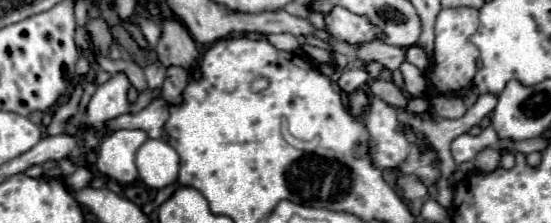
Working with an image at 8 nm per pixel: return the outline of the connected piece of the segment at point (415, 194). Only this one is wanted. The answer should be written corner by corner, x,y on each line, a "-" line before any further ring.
400,175
398,177
398,189
410,201
426,201
430,197
426,185
422,181
418,181
414,175

